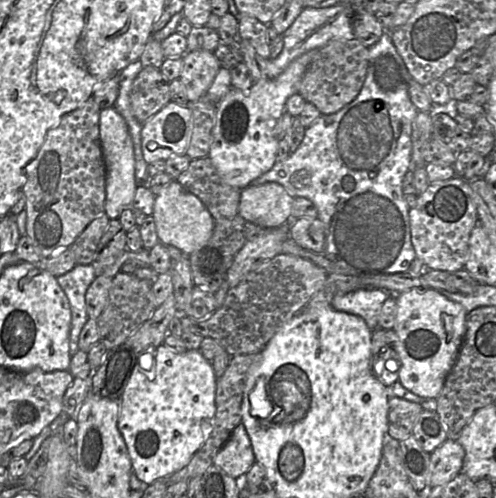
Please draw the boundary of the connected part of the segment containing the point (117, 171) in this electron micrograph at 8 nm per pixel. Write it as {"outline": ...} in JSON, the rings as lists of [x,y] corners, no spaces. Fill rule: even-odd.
{"outline":[[[114,106],[100,111],[99,132],[102,154],[106,166],[105,213],[109,219],[117,219],[125,208],[132,207],[138,187],[138,182],[135,178],[133,143],[125,120]]]}

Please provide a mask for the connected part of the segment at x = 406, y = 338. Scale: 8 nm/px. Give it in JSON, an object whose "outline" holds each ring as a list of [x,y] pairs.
{"outline":[[[414,287],[397,296],[396,317],[393,327],[397,334],[397,342],[394,350],[400,359],[398,381],[404,388],[425,399],[436,399],[439,396],[458,357],[466,333],[467,313],[461,304],[448,299],[438,290],[432,288]]]}

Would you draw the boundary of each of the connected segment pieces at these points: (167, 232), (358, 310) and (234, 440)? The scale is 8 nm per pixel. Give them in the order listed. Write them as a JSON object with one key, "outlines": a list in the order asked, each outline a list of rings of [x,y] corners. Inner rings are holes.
{"outlines":[[[[173,179],[156,195],[151,215],[159,242],[179,248],[186,256],[205,246],[215,227],[215,220],[203,202]]],[[[359,289],[337,295],[331,306],[338,311],[362,317],[367,326],[374,330],[379,327],[378,321],[384,301],[390,296],[390,291],[379,289]]],[[[240,423],[234,428],[227,442],[216,454],[213,463],[230,476],[243,479],[255,461],[251,439],[245,426]]]]}

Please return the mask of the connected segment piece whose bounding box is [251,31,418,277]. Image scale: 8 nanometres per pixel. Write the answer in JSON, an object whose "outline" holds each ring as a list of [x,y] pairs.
{"outline":[[[383,31],[379,40],[368,47],[368,66],[366,77],[359,94],[347,105],[339,111],[320,115],[318,119],[304,133],[304,138],[294,153],[289,155],[284,160],[276,161],[274,166],[256,178],[251,184],[261,185],[266,182],[276,182],[282,185],[292,197],[305,197],[310,199],[317,207],[318,218],[322,221],[325,227],[326,244],[324,256],[334,262],[340,268],[341,274],[348,274],[359,277],[371,277],[381,274],[393,274],[406,272],[413,260],[416,258],[416,253],[411,242],[411,231],[409,221],[409,205],[404,199],[402,182],[406,172],[409,170],[409,164],[412,153],[412,122],[418,112],[416,107],[411,102],[408,95],[408,85],[413,79],[402,58],[398,54],[392,39],[391,33]]]}

